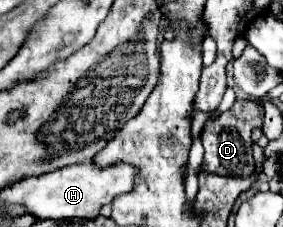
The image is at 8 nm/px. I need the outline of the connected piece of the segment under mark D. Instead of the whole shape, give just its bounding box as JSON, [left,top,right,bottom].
[201,98,263,178]

